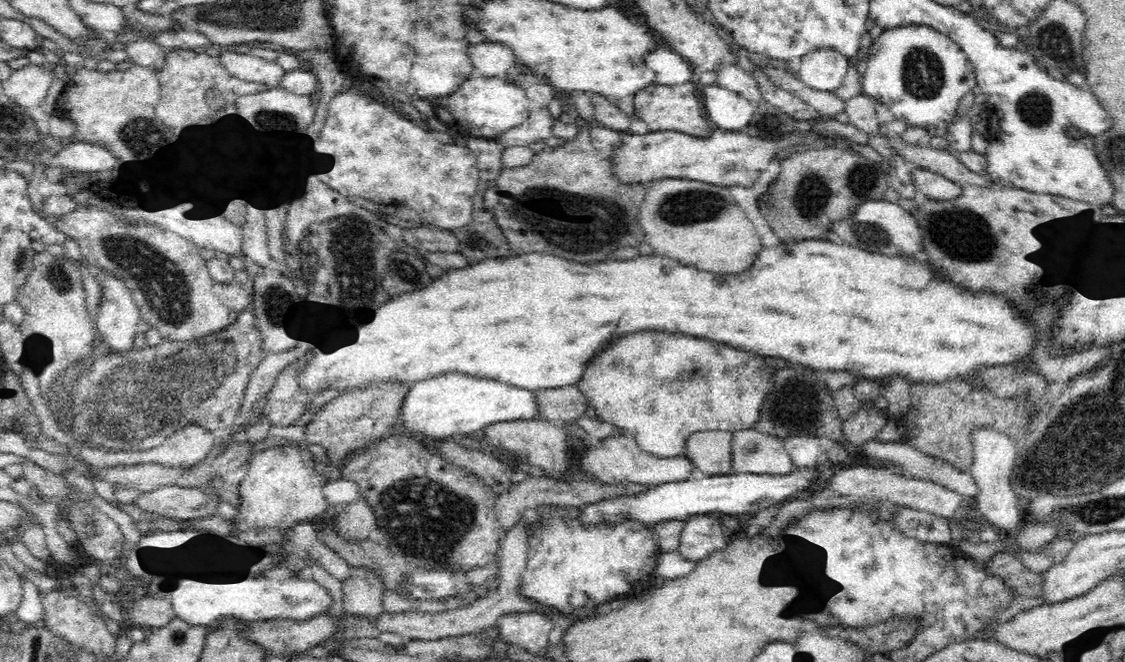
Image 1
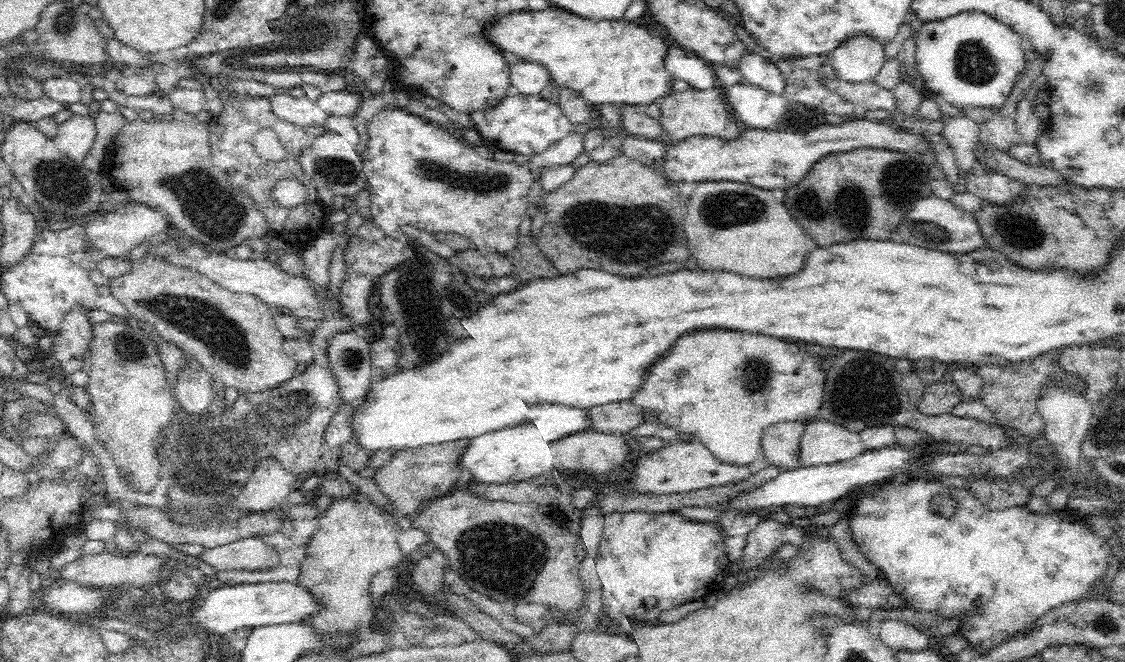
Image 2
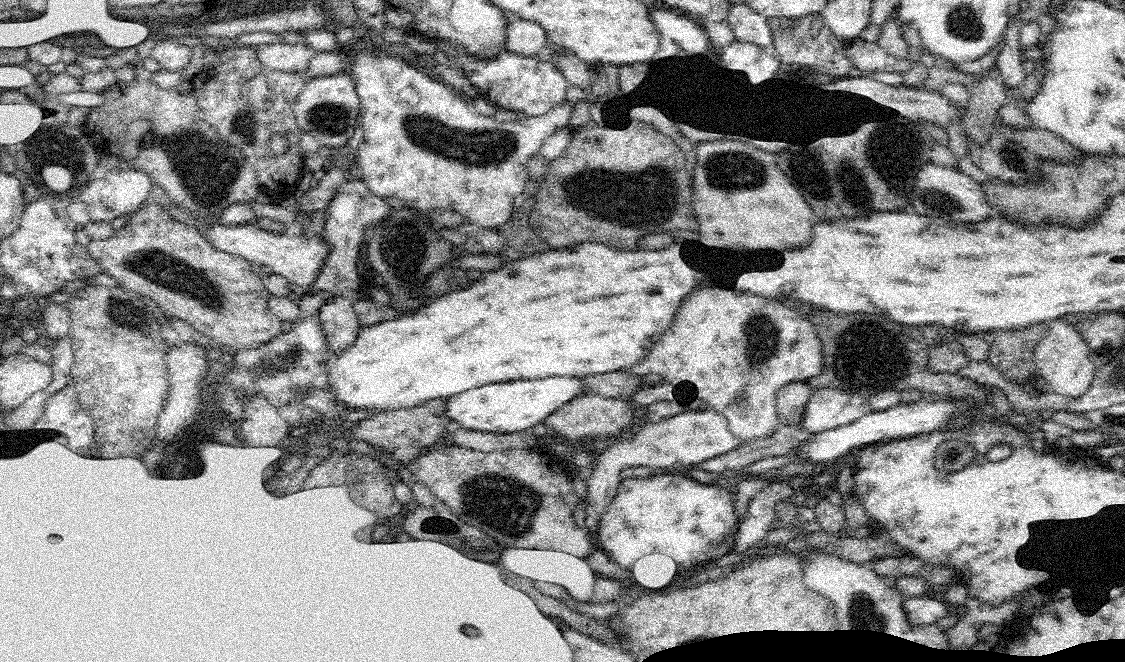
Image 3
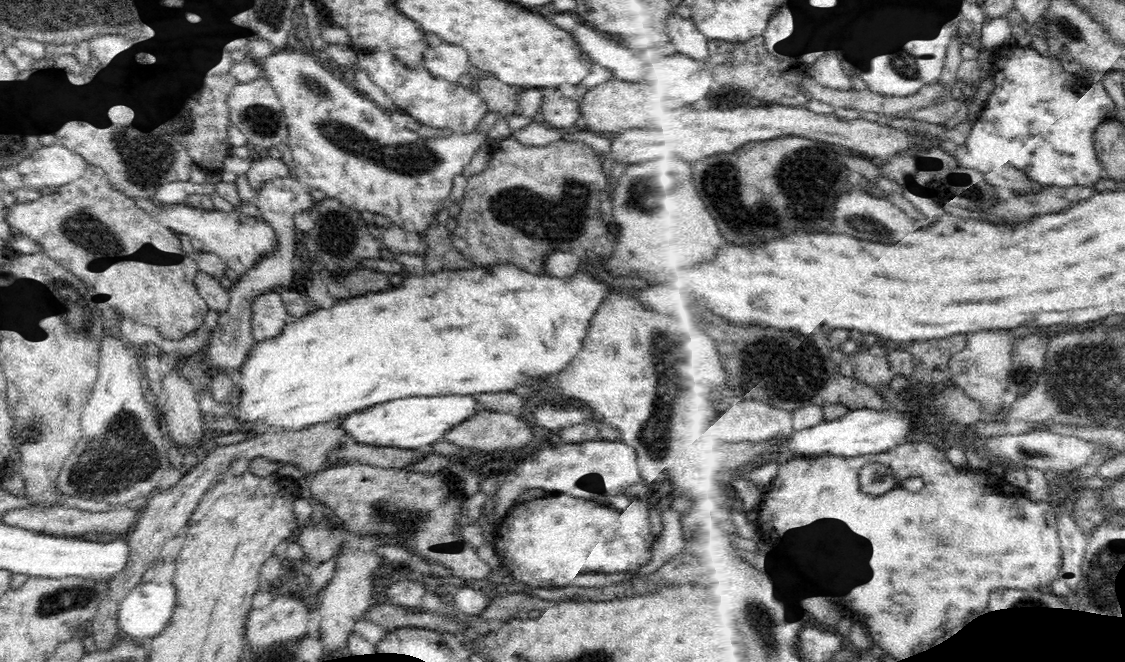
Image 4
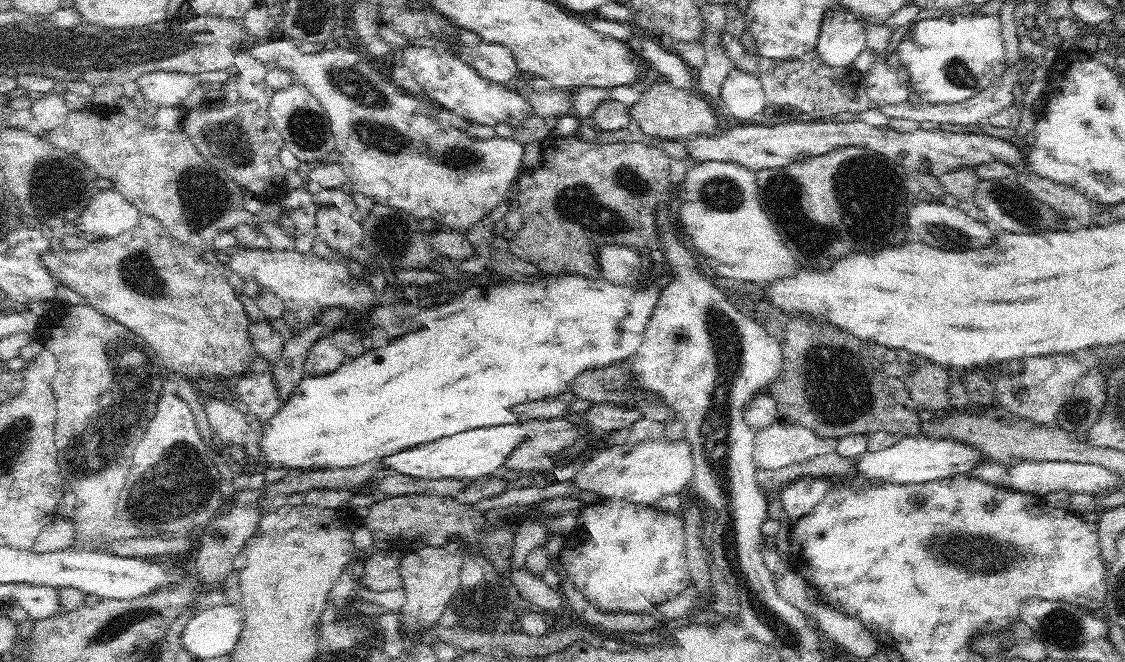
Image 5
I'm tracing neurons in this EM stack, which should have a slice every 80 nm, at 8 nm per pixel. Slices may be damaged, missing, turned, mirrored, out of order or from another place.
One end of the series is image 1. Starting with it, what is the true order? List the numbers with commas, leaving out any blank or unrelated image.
1, 2, 3, 4, 5

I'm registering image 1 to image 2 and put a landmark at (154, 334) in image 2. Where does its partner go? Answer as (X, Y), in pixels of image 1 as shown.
(89, 271)

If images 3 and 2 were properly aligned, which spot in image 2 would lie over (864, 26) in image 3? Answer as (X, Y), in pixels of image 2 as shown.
(873, 68)

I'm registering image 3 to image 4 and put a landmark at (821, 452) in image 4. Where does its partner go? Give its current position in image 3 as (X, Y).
(898, 436)

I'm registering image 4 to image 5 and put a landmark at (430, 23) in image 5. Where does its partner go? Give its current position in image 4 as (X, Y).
(387, 27)

